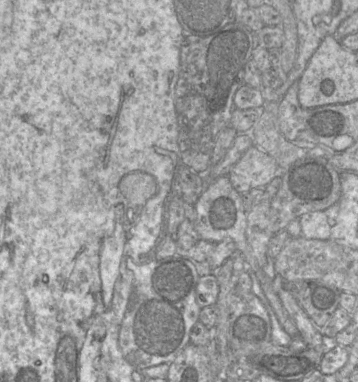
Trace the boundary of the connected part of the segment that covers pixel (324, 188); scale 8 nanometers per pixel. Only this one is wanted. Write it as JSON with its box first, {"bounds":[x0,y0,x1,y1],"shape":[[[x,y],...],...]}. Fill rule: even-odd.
{"bounds":[246,158,341,280],"shape":[[[304,158],[286,170],[281,170],[281,185],[273,198],[264,198],[255,203],[247,213],[246,239],[258,265],[270,280],[276,276],[274,259],[268,254],[271,238],[294,219],[312,211],[320,211],[334,205],[341,197],[339,172],[323,158]]]}

